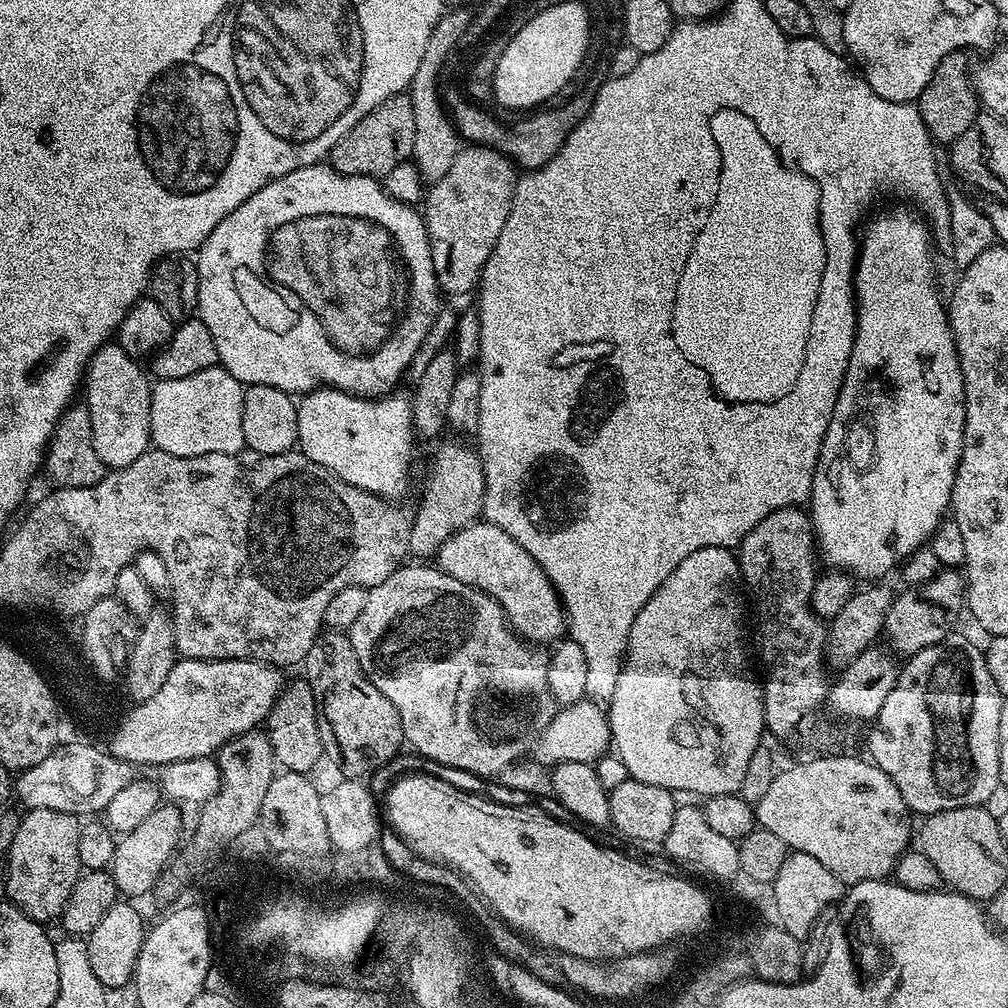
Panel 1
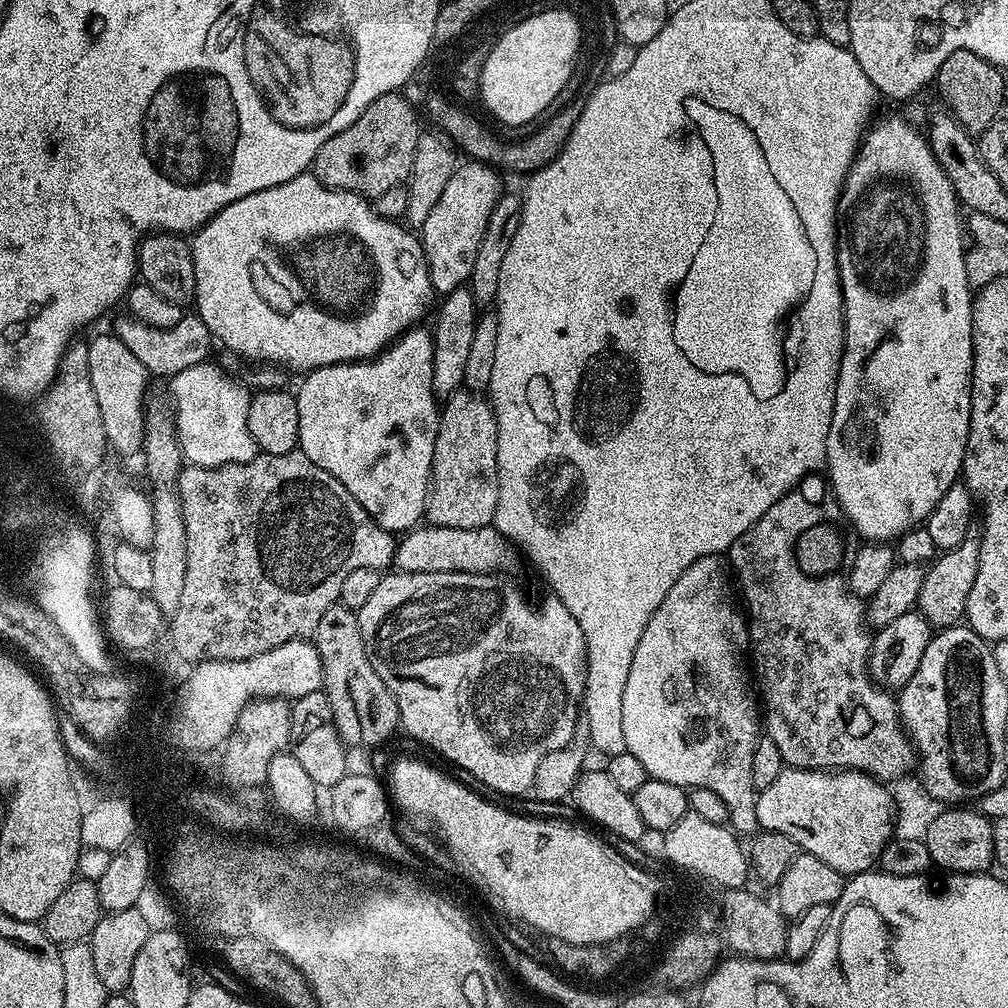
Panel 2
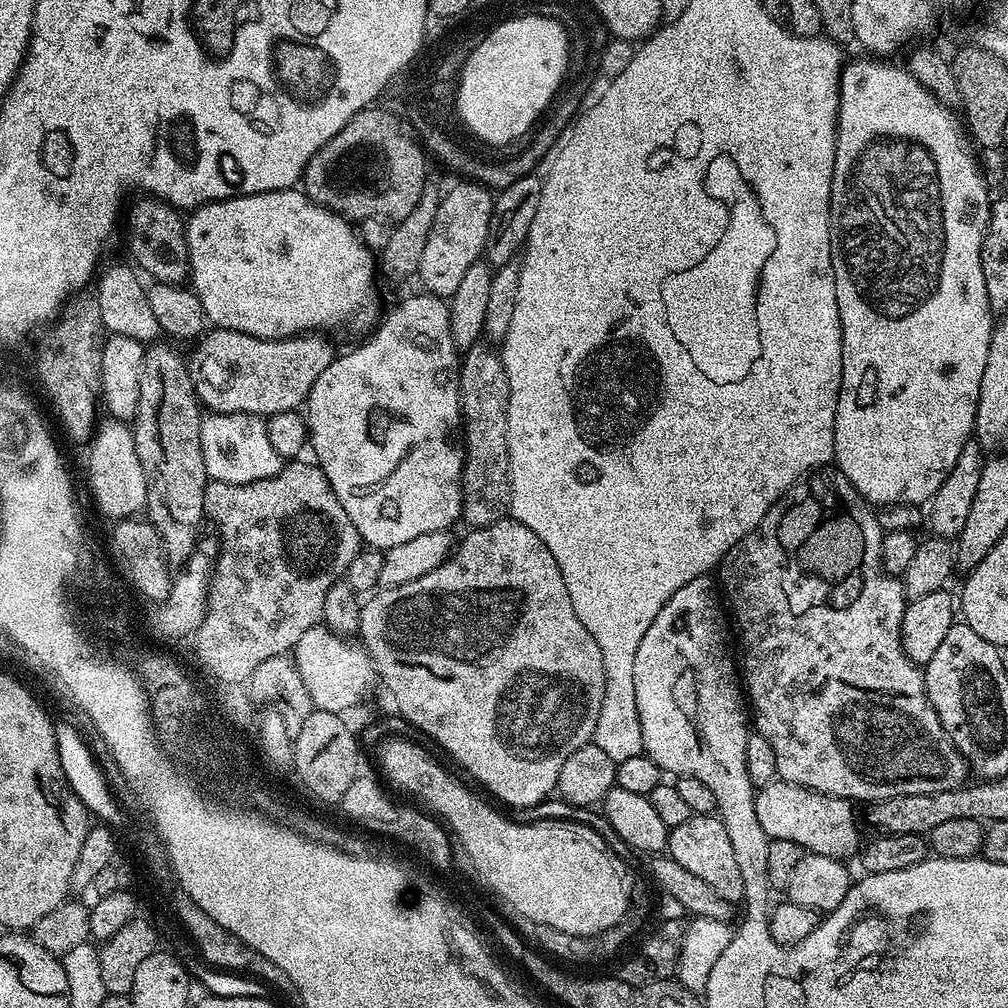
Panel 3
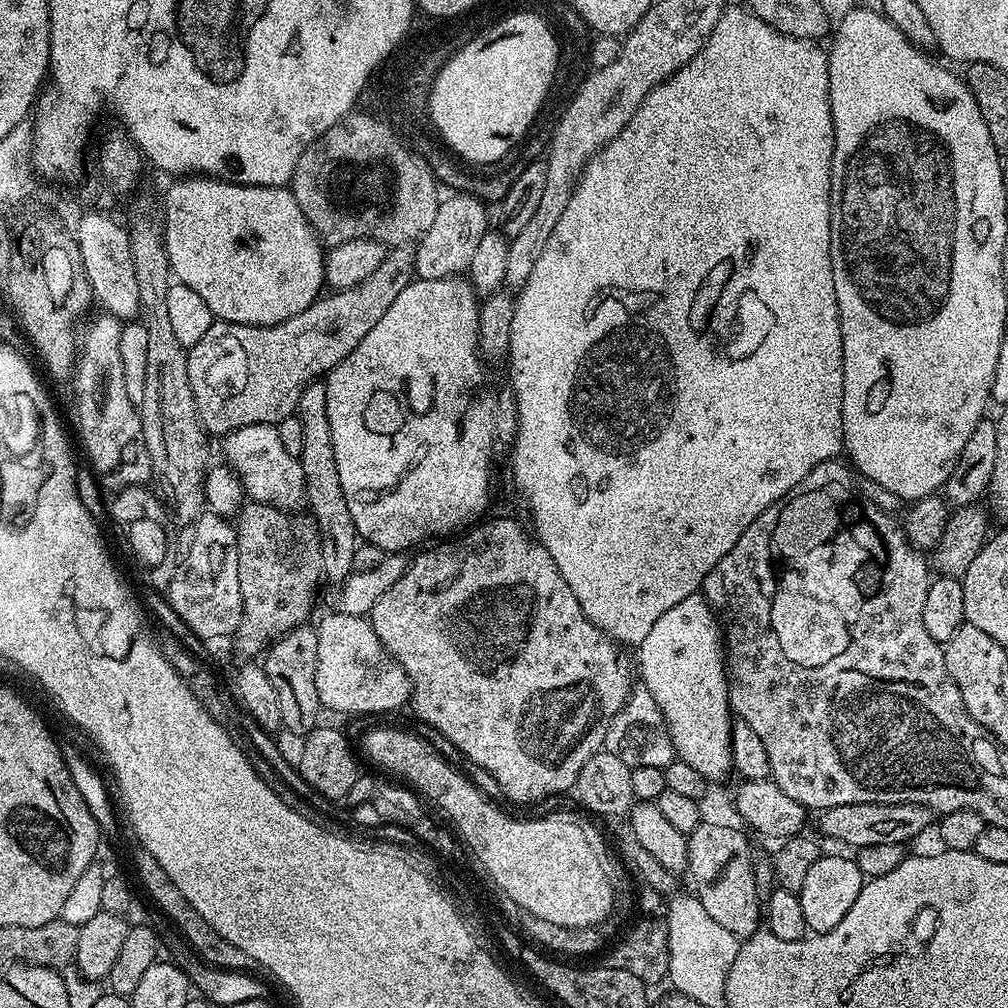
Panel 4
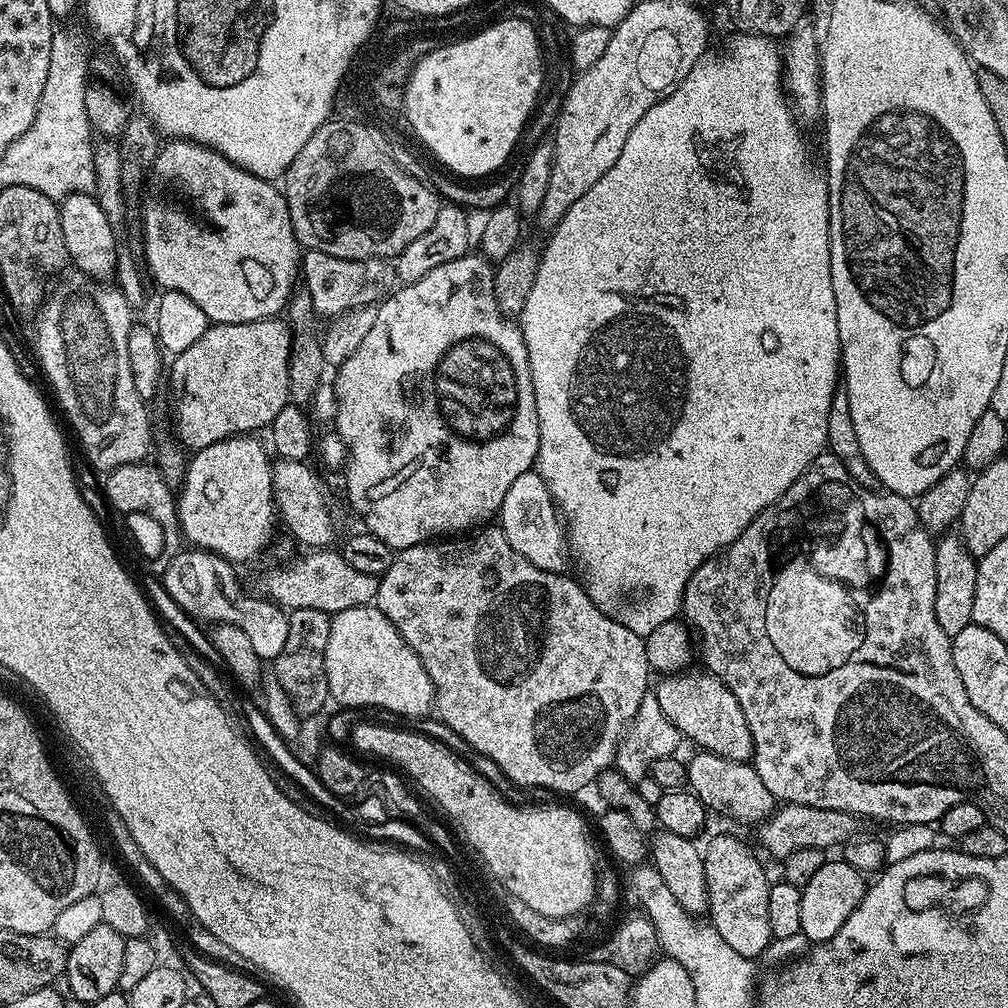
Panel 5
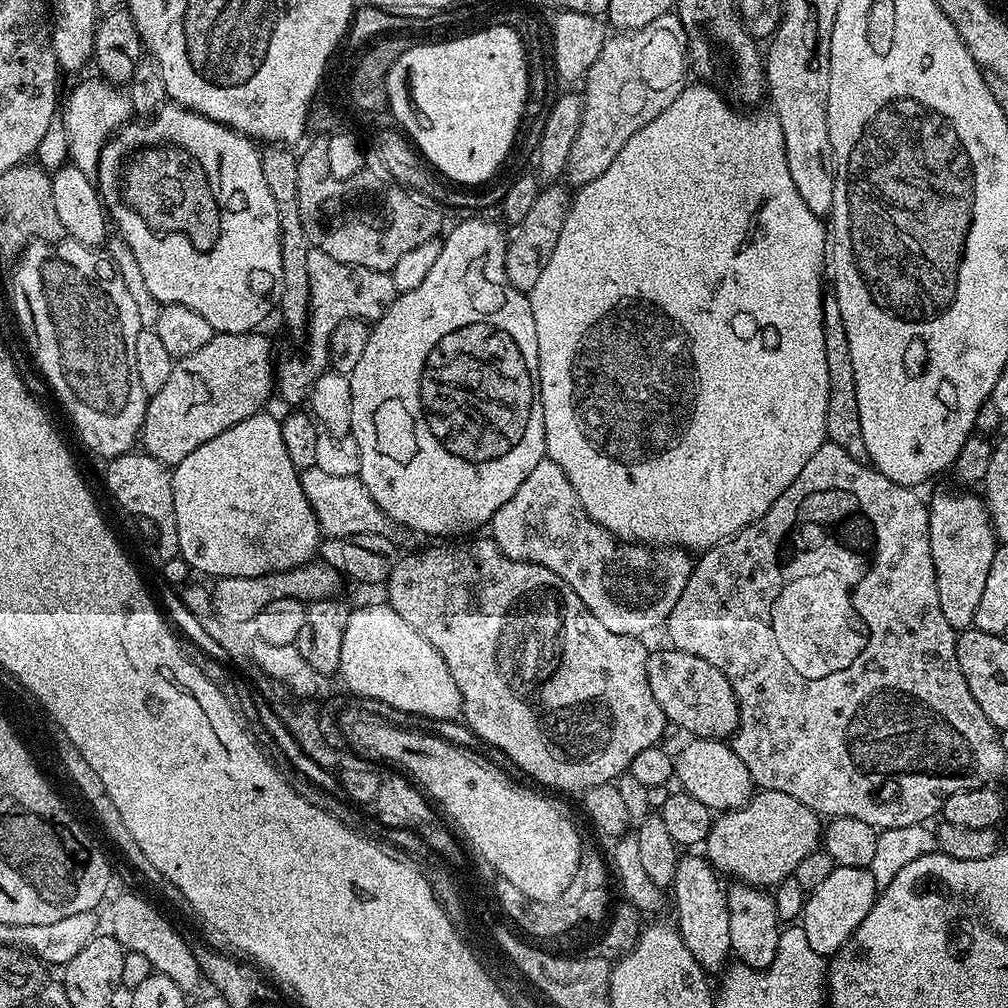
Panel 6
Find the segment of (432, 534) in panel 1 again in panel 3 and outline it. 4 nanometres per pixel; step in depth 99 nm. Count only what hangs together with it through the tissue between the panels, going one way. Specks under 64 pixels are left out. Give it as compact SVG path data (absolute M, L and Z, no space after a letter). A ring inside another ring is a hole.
M488 342L471 344L460 361L460 415L464 449L460 486L464 503L462 520L472 528L487 528L495 520L505 519L508 512L506 414L509 398L510 382L506 378L504 360L499 351Z

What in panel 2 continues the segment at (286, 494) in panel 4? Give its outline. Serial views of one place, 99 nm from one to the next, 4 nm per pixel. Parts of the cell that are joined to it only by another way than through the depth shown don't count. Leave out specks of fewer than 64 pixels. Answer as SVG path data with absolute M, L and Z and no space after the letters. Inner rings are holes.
M212 363L190 366L190 370L182 370L170 380L170 403L183 459L189 465L207 468L250 462L258 455L248 421L253 393L247 392L238 381L231 380L218 365Z

